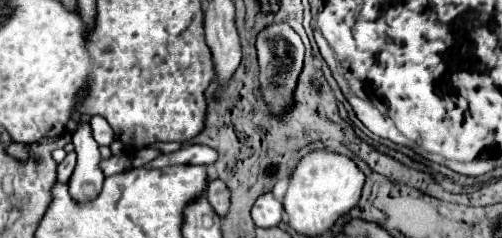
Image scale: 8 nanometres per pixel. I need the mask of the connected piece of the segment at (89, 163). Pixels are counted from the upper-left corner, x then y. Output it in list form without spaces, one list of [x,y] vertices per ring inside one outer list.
[[[89,124],[79,126],[79,130],[73,134],[73,146],[77,154],[77,166],[69,178],[69,194],[77,202],[89,202],[91,198],[99,196],[99,190],[103,188],[103,172],[101,172],[101,156],[99,146],[95,144],[91,136]]]

